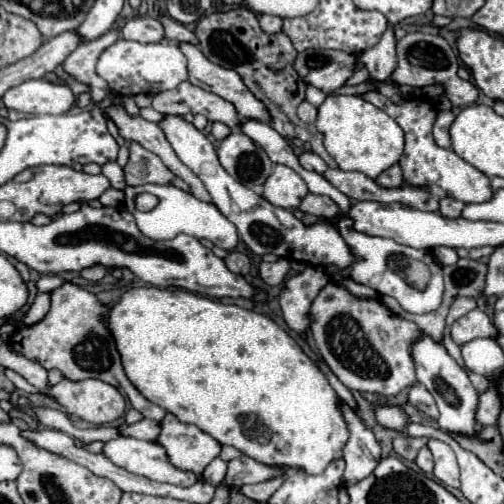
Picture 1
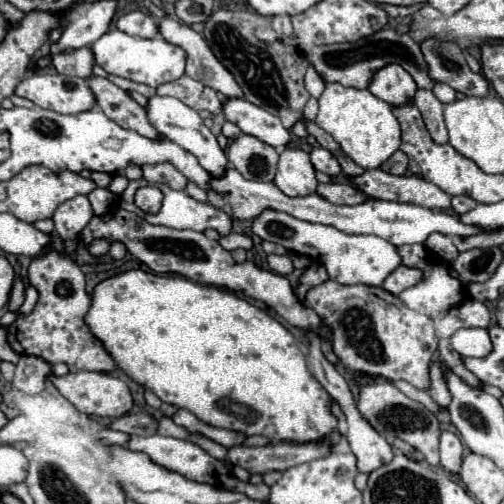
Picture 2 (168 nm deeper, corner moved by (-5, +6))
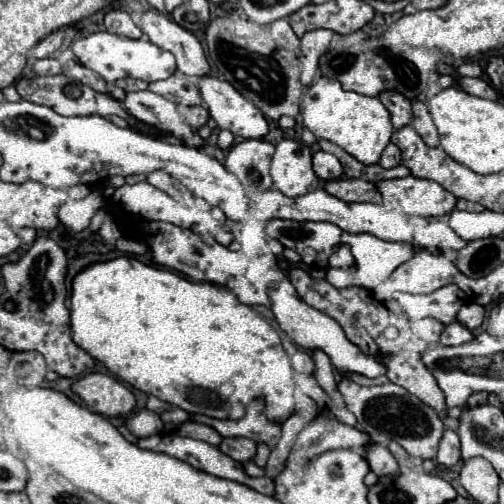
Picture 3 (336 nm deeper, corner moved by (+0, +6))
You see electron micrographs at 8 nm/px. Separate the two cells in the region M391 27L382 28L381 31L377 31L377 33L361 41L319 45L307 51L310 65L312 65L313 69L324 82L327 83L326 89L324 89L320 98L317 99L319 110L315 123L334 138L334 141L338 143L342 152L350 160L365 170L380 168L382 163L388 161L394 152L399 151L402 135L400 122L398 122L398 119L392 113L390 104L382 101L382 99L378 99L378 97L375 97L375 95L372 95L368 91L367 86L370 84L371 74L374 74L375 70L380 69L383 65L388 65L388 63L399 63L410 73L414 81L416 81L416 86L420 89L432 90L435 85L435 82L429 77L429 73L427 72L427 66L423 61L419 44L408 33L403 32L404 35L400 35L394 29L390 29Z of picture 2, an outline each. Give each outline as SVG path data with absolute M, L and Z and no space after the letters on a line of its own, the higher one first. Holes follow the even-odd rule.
M391 27L382 28L361 41L315 46L307 51L308 61L325 83L340 83L344 87L356 89L367 89L371 74L383 65L399 63L414 78L417 87L432 90L435 82L429 77L419 44L408 33L403 32L404 35L400 35L390 29Z
M327 83L320 98L315 123L334 138L342 152L362 169L380 168L401 147L400 122L389 103L372 95L368 89Z

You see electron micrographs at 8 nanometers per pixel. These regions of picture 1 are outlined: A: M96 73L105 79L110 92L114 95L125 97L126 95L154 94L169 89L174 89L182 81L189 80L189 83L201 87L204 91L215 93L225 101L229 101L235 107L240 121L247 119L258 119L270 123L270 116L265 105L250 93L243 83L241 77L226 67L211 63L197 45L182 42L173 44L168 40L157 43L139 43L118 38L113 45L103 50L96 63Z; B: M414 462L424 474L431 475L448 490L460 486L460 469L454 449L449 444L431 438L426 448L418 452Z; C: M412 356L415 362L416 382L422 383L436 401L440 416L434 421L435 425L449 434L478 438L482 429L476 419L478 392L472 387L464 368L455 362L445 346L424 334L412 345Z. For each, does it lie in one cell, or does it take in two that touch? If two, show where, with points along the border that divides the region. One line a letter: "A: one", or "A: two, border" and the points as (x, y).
A: two, border (178, 44), (178, 48), (187, 61), (187, 79)
B: two, border (426, 448), (432, 454), (433, 470), (431, 474)
C: one

